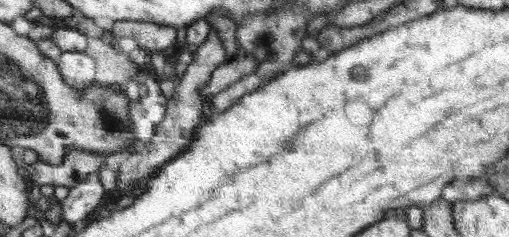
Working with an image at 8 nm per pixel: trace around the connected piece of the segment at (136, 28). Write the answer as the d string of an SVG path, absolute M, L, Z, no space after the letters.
M115 20L113 36L132 37L140 48L149 53L165 51L176 44L176 29L144 20Z

